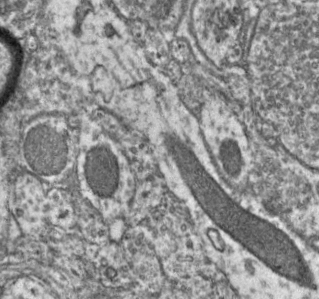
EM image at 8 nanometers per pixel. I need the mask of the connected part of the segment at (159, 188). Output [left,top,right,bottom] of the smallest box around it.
[123,173,165,226]

